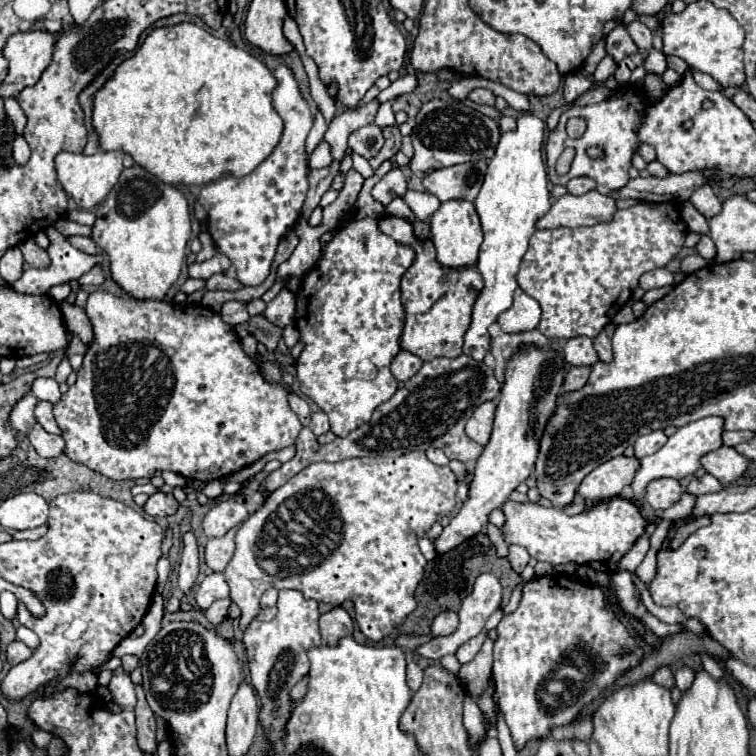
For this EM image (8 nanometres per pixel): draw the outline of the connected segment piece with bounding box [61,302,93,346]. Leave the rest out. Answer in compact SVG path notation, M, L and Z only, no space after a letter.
M61 302L61 312L63 312L63 320L65 320L67 330L77 334L83 344L91 346L93 326L91 326L91 320L87 318L87 312L79 306L69 306L67 302Z

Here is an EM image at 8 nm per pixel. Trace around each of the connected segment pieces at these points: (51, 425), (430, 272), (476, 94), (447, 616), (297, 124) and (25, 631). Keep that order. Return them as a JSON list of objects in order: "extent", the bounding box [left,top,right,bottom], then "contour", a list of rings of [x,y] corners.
[{"extent":[35,402,61,434],"contour":[[[39,402],[35,408],[35,418],[43,426],[43,430],[47,430],[49,434],[59,434],[61,430],[57,428],[57,422],[55,422],[51,410],[53,410],[51,402]]]},{"extent":[379,216,483,362],"contour":[[[385,216],[379,222],[381,232],[393,236],[399,244],[409,244],[415,248],[417,258],[401,280],[401,302],[405,306],[405,328],[401,334],[401,348],[419,356],[423,362],[429,362],[437,356],[457,358],[463,348],[463,334],[471,324],[471,310],[479,290],[483,288],[483,278],[477,268],[463,270],[445,270],[435,260],[435,248],[431,240],[421,244],[413,236],[413,226],[401,218]]]},{"extent":[469,88,495,106],"contour":[[[475,88],[475,90],[471,90],[471,92],[469,92],[469,100],[477,102],[477,104],[487,104],[487,106],[493,106],[495,96],[493,96],[489,90],[485,90],[485,88]]]},{"extent":[431,610,459,638],"contour":[[[445,610],[443,614],[439,614],[435,620],[433,620],[433,626],[431,626],[431,638],[437,638],[437,636],[449,636],[455,632],[459,624],[459,618],[455,612],[451,610]]]},{"extent":[199,64,313,286],"contour":[[[279,64],[273,74],[279,80],[273,92],[273,108],[285,122],[281,142],[251,174],[243,178],[223,176],[207,184],[199,194],[199,204],[207,210],[207,230],[217,250],[237,268],[237,278],[243,286],[259,286],[269,276],[277,244],[295,226],[309,188],[305,138],[313,126],[313,116],[293,70]]]},{"extent":[17,626,39,648],"contour":[[[25,626],[17,628],[17,640],[25,642],[29,648],[37,648],[37,644],[39,644],[39,638],[29,628],[25,628]]]}]

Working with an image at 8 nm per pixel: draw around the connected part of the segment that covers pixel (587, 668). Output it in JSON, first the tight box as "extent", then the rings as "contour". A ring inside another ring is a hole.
{"extent":[493,574,643,750],"contour":[[[563,574],[541,576],[527,582],[519,608],[499,622],[493,650],[493,682],[499,696],[499,710],[511,730],[515,748],[521,750],[527,742],[549,736],[553,726],[573,722],[585,704],[611,686],[629,666],[637,666],[643,654],[641,642],[629,636],[627,628],[611,610],[605,610],[605,596],[599,586],[587,582],[579,584],[579,580]]]}

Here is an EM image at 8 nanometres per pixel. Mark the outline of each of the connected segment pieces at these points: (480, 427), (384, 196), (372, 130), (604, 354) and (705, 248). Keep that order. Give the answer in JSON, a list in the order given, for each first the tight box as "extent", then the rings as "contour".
[{"extent":[465,402,495,446],"contour":[[[483,402],[481,406],[477,406],[477,410],[467,422],[467,428],[465,428],[467,436],[481,446],[485,446],[491,438],[493,414],[495,414],[495,402]]]},{"extent":[373,168,407,206],"contour":[[[395,168],[395,170],[389,170],[375,186],[373,186],[373,198],[387,206],[393,198],[401,198],[403,194],[407,192],[407,184],[405,184],[405,178],[403,174]]]},{"extent":[349,124,383,158],"contour":[[[371,124],[371,126],[363,126],[359,130],[355,130],[351,136],[349,136],[349,148],[363,156],[363,158],[373,158],[375,154],[379,154],[383,146],[383,136],[381,136],[381,128]]]},{"extent":[593,324,615,362],"contour":[[[607,324],[607,326],[601,330],[601,334],[593,340],[593,342],[595,342],[595,350],[597,350],[601,362],[611,362],[611,358],[613,358],[613,352],[611,352],[613,332],[615,332],[615,324]]]},{"extent":[697,236,717,262],"contour":[[[701,236],[699,244],[697,244],[697,252],[701,254],[701,258],[705,258],[707,262],[711,262],[717,256],[717,248],[713,244],[713,240],[709,236]]]}]

